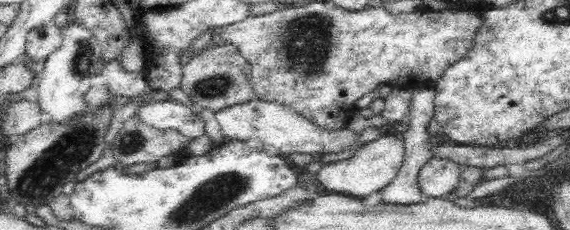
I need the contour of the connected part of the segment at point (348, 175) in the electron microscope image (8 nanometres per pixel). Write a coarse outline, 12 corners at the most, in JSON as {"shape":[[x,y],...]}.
{"shape":[[380,136],[349,159],[323,164],[317,182],[362,198],[397,176],[404,142]]}

